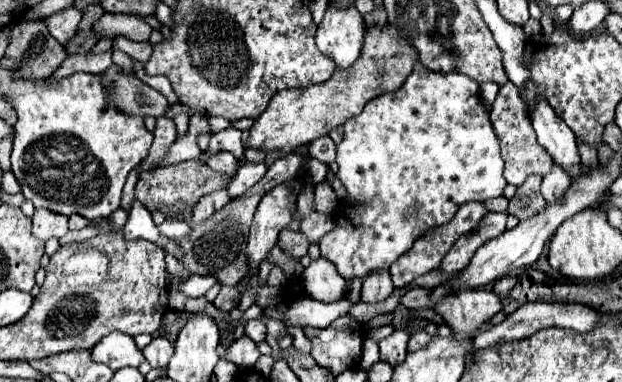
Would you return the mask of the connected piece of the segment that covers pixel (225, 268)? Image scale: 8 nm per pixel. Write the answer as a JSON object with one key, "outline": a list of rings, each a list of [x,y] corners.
{"outline":[[[298,152],[278,158],[268,168],[268,172],[262,176],[262,182],[252,186],[246,194],[242,194],[242,198],[232,198],[222,210],[212,214],[212,218],[200,222],[200,224],[192,224],[192,230],[188,236],[174,240],[182,252],[182,256],[178,258],[182,262],[182,266],[192,274],[214,276],[220,284],[236,286],[250,270],[248,256],[246,256],[246,242],[248,242],[248,230],[250,230],[250,224],[252,224],[252,218],[256,212],[256,206],[260,204],[264,194],[268,194],[274,186],[296,176],[298,170],[300,170],[300,154]]]}

